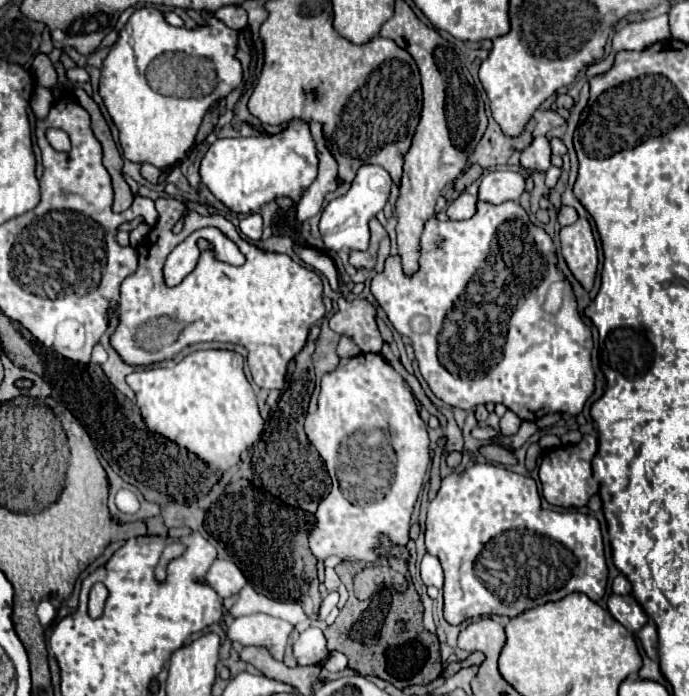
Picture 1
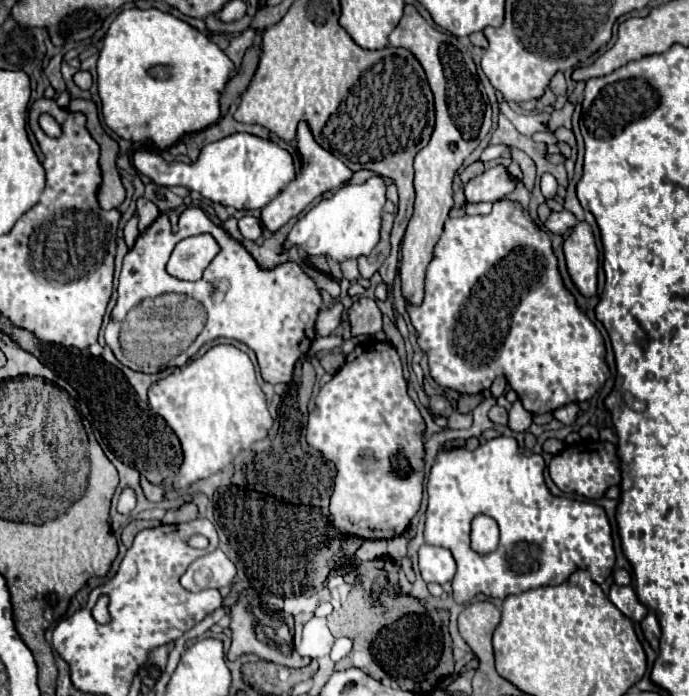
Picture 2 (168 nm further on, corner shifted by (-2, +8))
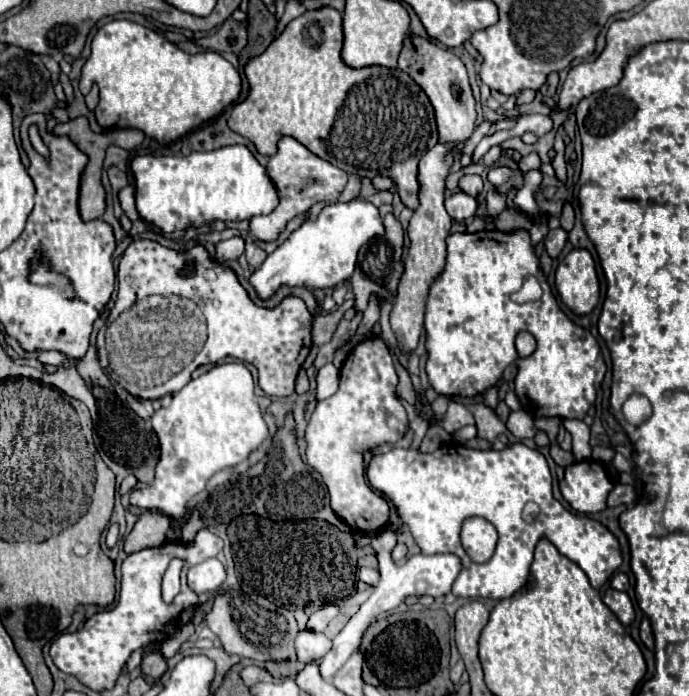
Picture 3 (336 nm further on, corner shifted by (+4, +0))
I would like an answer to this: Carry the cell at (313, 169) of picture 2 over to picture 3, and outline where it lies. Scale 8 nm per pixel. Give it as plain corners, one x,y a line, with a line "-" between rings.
283,136
279,140
279,150
267,162
267,174
275,182
279,190
279,206
267,216
255,216
249,220
249,234
261,242
273,242
285,230
287,222
297,214
309,210
315,202
335,202
337,196
343,192
347,184
347,174
337,166
321,160
319,156
311,154
303,144
299,144
291,136

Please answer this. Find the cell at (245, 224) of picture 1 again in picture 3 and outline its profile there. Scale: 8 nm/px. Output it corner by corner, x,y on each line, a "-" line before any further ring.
233,236
229,240
223,240
217,244
217,262
239,258
245,252
245,240
241,236

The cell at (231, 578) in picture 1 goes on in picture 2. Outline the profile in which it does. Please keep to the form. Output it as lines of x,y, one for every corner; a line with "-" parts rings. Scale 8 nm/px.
217,548
197,558
183,574
181,584
191,592
199,592
205,588
223,588
233,582
235,574
235,564
225,556
225,552

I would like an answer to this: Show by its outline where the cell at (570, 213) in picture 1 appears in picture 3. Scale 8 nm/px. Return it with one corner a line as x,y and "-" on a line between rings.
555,228
555,230
549,230
547,236
545,236
545,250
549,252
551,258
557,258
567,242
567,232
563,228

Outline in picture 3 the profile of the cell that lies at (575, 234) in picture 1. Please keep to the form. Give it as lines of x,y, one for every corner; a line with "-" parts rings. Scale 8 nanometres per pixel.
585,248
571,250
555,272
557,290
563,302
575,314
587,314
599,300
599,282
595,262

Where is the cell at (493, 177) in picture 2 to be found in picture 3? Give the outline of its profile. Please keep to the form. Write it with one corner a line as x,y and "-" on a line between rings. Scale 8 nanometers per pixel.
457,192
457,194
453,194
453,196
449,196
445,200
445,208
447,208
447,212
449,212
449,216
453,220
459,220
461,222
461,220
473,218
477,214
479,202
477,202
477,198
469,196
465,192

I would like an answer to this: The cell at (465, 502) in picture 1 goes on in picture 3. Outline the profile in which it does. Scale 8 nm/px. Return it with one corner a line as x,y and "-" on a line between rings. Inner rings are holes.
445,444
433,454
421,454
417,450
403,450
403,448
393,448
387,454
375,456
369,466
367,466
367,478
369,484
383,492
385,498
391,498
391,502
397,506
401,512
405,524
411,528
411,534
421,548
423,554
447,553
457,554
461,558
461,572
457,576
457,582
453,584
453,594
461,598
493,598
493,600
503,600
513,596
517,590
527,586
531,582
531,562
533,562
533,550
539,540
549,540
563,556
567,556
571,562
575,562
589,578
593,588
601,588
621,566
621,550
617,538
597,520
589,516
575,516
569,510
565,510
551,494
551,472
547,466
547,460
541,452
531,450
523,444
511,444
505,450
477,450
465,448
464,445
-
527,502
535,502
539,506
539,514
525,520
523,518
523,508
-
469,516
481,516
489,522
499,532
499,542
493,558
487,564
475,564
469,560
465,554
461,540
459,540
459,530
465,518

